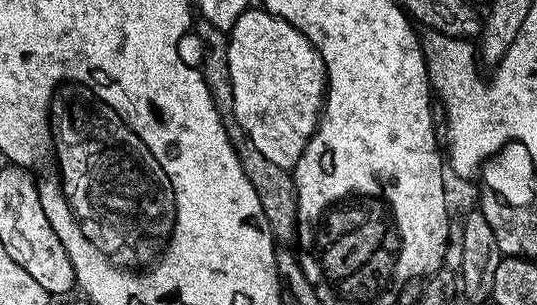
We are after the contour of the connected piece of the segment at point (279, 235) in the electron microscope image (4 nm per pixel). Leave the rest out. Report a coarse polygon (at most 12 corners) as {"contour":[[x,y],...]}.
{"contour":[[197,21],[200,71],[275,241],[298,222],[291,169],[264,158],[236,118],[230,41]]}

